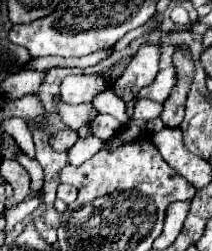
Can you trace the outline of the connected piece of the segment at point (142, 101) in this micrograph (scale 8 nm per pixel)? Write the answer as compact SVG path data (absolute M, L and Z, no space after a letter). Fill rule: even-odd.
M139 98L135 100L135 106L133 106L133 120L153 120L161 114L163 110L163 104L157 104L149 98Z

